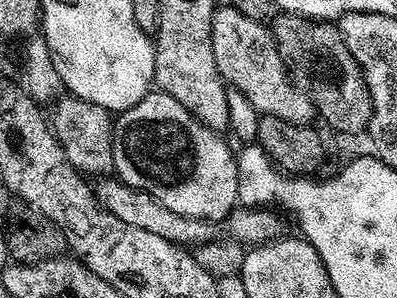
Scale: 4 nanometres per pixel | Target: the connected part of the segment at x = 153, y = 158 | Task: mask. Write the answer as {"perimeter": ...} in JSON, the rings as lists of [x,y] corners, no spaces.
{"perimeter":[[[152,91],[133,107],[122,110],[113,128],[113,170],[114,176],[129,187],[153,195],[169,211],[182,217],[195,217],[204,223],[219,223],[236,208],[239,199],[239,166],[236,154],[227,150],[224,138],[206,129],[191,112],[168,93]]]}

